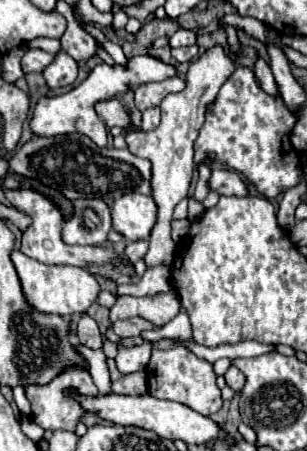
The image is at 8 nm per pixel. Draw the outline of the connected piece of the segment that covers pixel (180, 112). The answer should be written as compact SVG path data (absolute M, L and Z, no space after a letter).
M222 46L210 48L204 56L200 56L186 72L186 88L178 94L168 94L162 104L162 122L158 128L144 132L144 130L130 130L126 136L128 150L140 158L146 158L152 162L152 198L158 206L158 218L156 224L150 232L150 248L144 256L144 262L148 268L154 266L168 266L174 260L174 250L176 244L170 238L170 222L172 222L172 212L174 206L188 196L188 188L192 182L192 172L194 172L194 150L192 144L204 124L204 114L206 114L206 104L212 102L222 88L222 84L230 78L234 72L234 62L230 54Z

